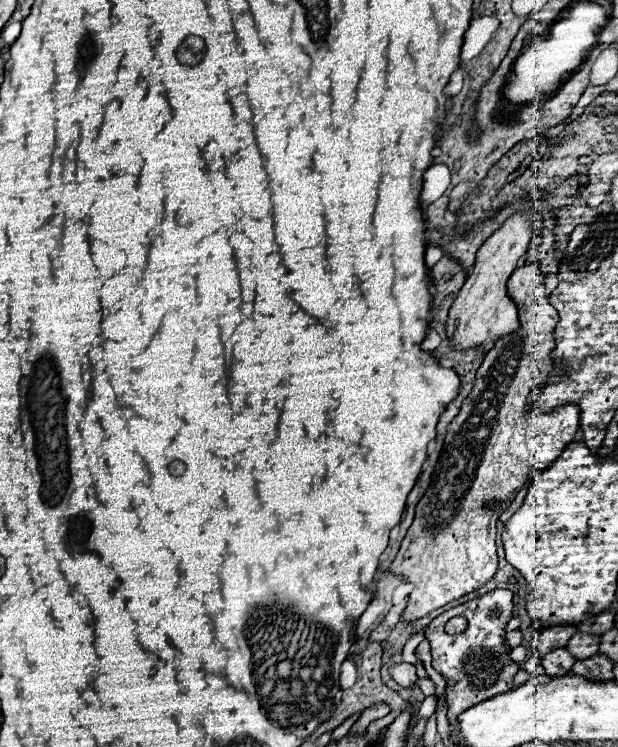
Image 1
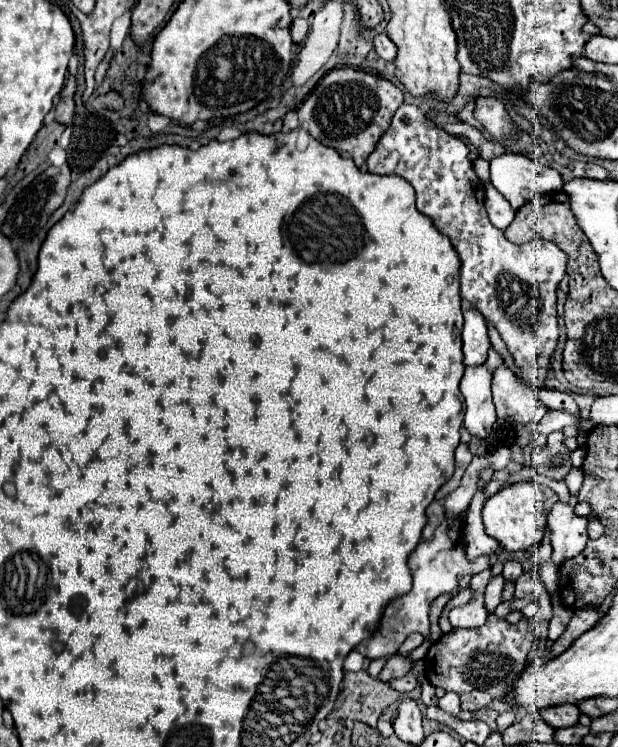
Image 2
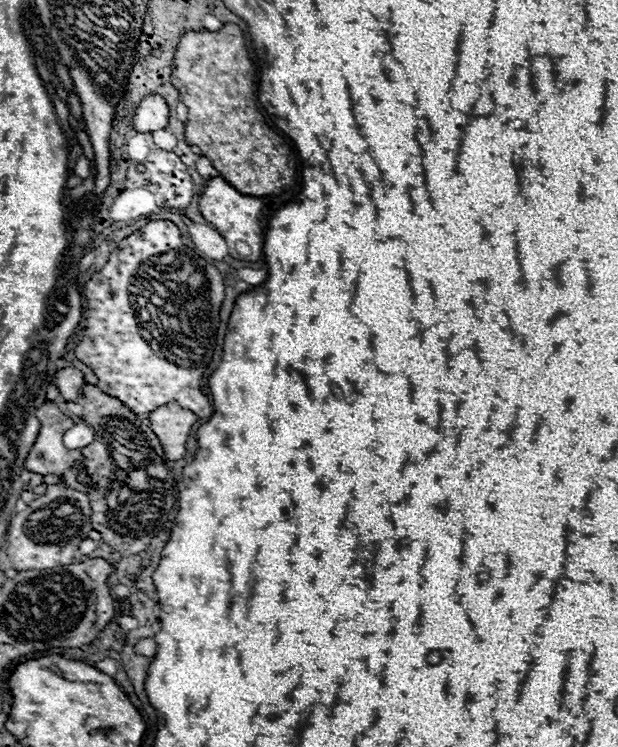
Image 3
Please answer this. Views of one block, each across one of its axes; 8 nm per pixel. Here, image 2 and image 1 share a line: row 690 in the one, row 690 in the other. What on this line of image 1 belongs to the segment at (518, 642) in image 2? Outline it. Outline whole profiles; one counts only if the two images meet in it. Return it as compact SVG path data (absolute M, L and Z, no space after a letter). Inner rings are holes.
M498 588L492 592L486 592L480 598L474 598L466 604L460 604L456 608L450 608L448 612L440 614L430 622L426 628L426 640L430 642L432 650L432 666L442 676L452 678L454 686L446 690L446 702L448 702L448 720L456 728L456 716L470 706L488 700L496 694L512 690L512 676L518 672L518 664L510 660L510 648L504 646L504 626L512 618L512 592ZM490 610L500 610L498 618L490 616ZM464 616L468 618L468 628L454 636L444 636L444 624L454 618Z

